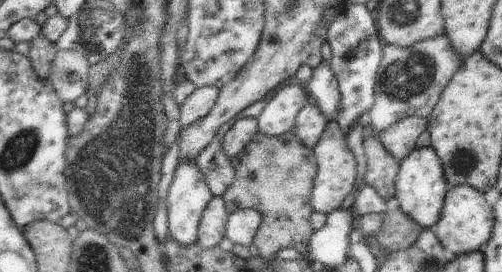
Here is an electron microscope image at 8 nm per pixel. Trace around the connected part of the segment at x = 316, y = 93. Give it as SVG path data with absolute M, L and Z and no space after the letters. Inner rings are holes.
M323 61L313 70L313 77L305 88L311 102L319 106L328 123L337 121L342 108L342 95L337 76L333 73L329 61Z

